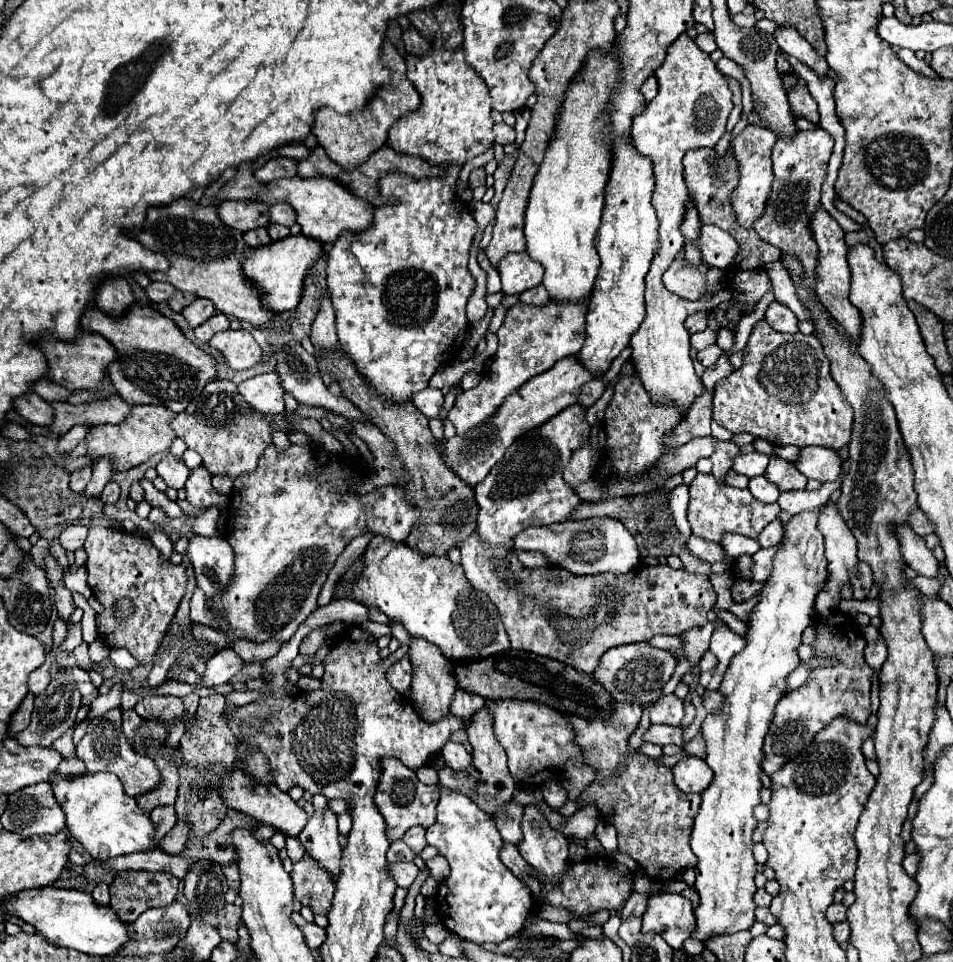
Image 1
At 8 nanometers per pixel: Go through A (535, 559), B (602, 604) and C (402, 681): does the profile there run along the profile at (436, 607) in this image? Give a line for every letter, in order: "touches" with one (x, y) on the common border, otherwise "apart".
A: apart
B: touches (490, 600)
C: apart

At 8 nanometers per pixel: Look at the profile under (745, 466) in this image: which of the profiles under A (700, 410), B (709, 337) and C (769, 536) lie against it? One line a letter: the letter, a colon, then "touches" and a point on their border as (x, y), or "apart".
A: apart
B: apart
C: apart

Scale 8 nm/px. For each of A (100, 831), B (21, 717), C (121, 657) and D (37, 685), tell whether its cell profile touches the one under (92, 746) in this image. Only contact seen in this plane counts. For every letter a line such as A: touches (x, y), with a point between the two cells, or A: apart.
A: touches (118, 778)
B: apart
C: apart
D: apart

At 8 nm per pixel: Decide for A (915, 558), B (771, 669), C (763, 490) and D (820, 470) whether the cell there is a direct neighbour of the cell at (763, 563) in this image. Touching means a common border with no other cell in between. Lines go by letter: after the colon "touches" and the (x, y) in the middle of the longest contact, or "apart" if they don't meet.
A: apart
B: touches (772, 561)
C: apart
D: apart

